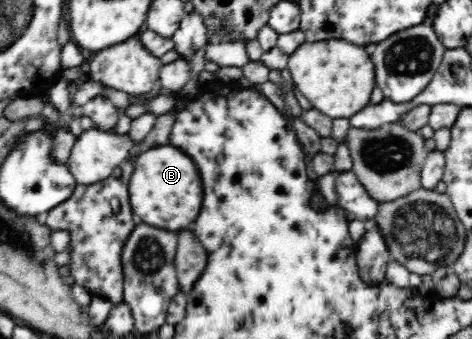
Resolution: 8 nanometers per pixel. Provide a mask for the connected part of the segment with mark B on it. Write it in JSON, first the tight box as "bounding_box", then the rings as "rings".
{"bounding_box":[129,142,203,231],"rings":[[[169,142],[159,144],[142,152],[137,158],[129,184],[130,203],[134,216],[138,222],[145,222],[165,230],[181,231],[183,228],[191,228],[189,224],[195,222],[199,216],[201,204],[203,202],[203,179],[198,171],[195,161],[180,148],[173,146]]]}

